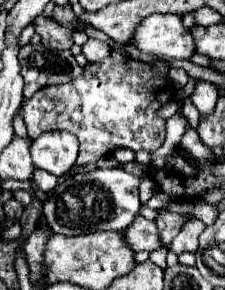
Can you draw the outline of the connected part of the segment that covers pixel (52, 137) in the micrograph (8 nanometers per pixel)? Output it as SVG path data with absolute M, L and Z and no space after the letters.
M61 130L43 132L31 142L31 156L35 168L61 176L77 160L77 138L71 132Z

